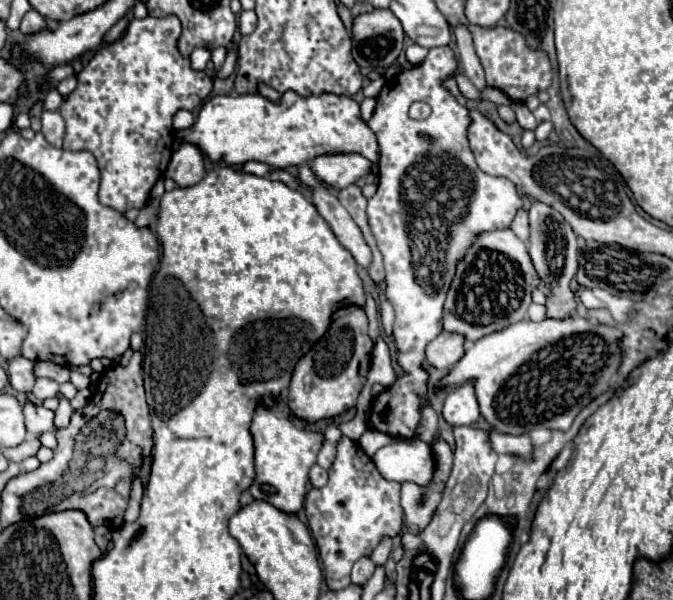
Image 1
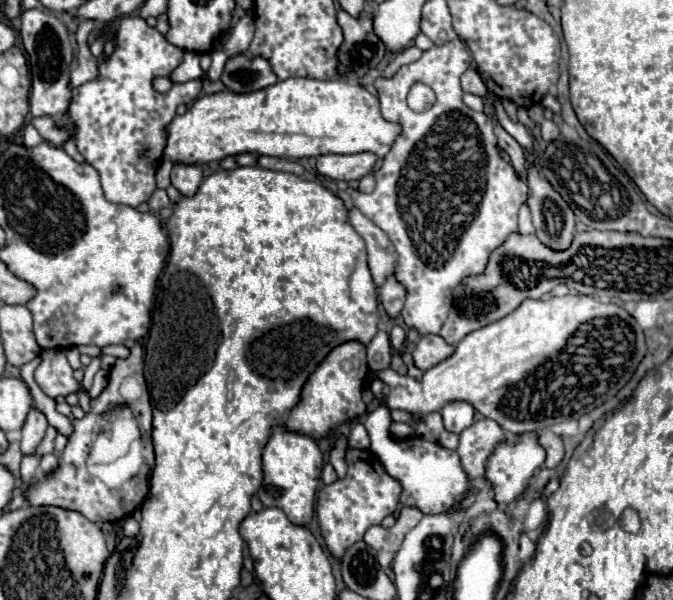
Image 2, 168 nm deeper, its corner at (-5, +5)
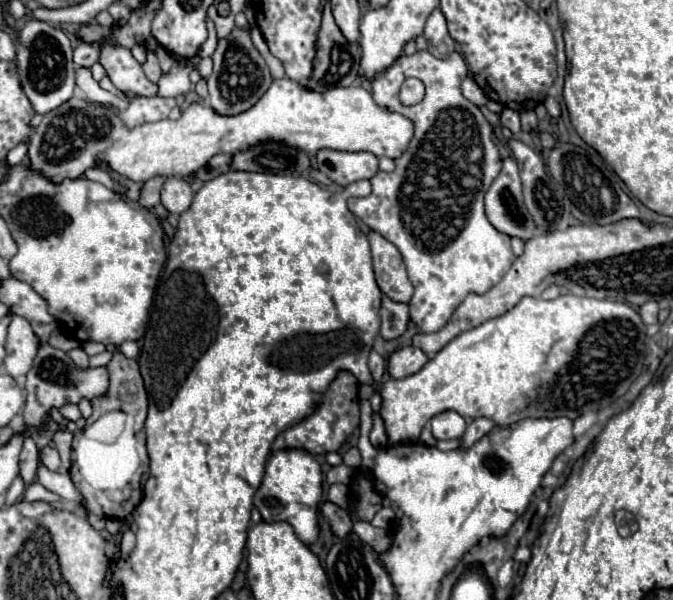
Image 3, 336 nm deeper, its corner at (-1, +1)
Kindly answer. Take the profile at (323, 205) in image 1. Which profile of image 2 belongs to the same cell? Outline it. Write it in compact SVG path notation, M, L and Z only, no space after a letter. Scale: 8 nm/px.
M357 208L347 210L347 216L349 216L349 224L367 244L369 270L371 270L375 284L381 286L385 282L385 276L393 272L393 266L397 260L393 244L389 242L387 234L381 228L377 228L367 216L363 216Z

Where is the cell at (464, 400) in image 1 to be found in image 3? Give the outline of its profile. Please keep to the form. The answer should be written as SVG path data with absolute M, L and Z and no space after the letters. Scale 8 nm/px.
M441 412L431 420L431 432L435 440L461 438L465 432L465 420L457 412Z

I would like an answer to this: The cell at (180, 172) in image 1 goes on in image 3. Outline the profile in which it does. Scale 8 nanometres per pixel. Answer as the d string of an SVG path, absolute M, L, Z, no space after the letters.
M167 178L161 192L161 204L171 214L181 214L185 208L189 208L193 200L193 190L183 178Z

